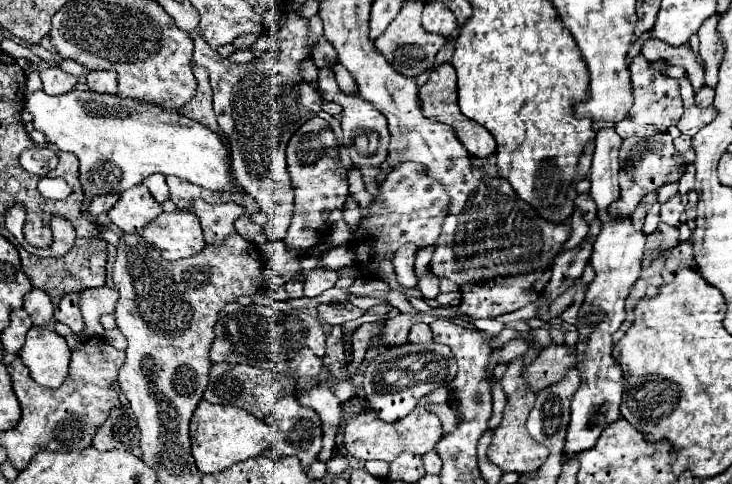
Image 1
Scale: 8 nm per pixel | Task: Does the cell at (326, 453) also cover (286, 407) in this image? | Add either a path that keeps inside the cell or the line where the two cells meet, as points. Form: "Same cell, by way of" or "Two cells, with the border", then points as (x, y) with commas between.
Two cells, with the border (297, 393), (298, 401), (302, 405), (312, 407), (320, 416), (322, 450), (318, 457), (319, 460)

